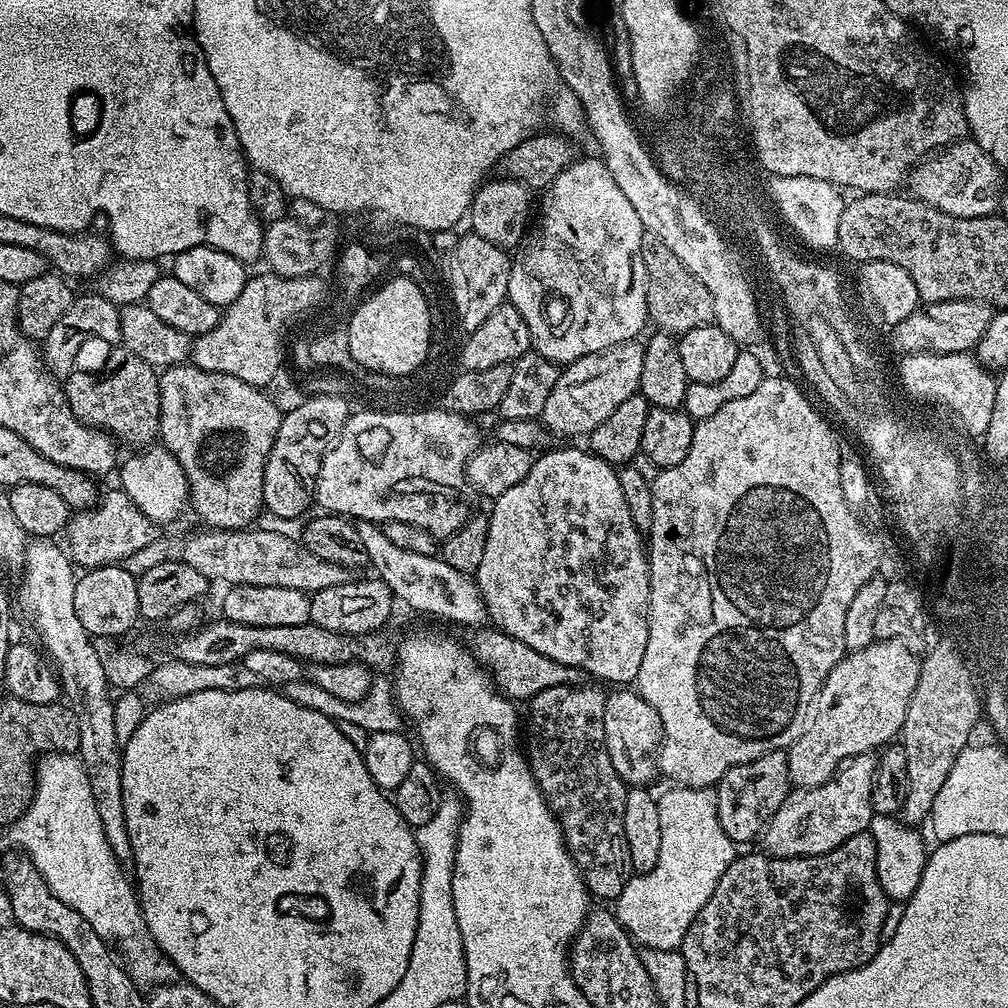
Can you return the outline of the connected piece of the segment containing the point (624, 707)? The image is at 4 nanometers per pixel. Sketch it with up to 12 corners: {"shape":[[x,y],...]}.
{"shape":[[635,690],[605,695],[606,746],[629,786],[660,772],[658,710]]}

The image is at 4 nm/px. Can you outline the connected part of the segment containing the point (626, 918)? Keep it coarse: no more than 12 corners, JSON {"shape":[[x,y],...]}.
{"shape":[[712,788],[659,793],[662,850],[614,902],[679,949],[738,855]]}

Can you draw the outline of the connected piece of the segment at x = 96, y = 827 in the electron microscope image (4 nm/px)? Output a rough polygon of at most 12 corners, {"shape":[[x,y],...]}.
{"shape":[[79,755],[35,765],[10,826],[141,990],[175,984]]}

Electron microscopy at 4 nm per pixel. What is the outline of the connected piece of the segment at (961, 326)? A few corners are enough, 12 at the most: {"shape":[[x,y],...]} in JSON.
{"shape":[[924,304],[891,325],[896,354],[971,353],[992,305]]}

